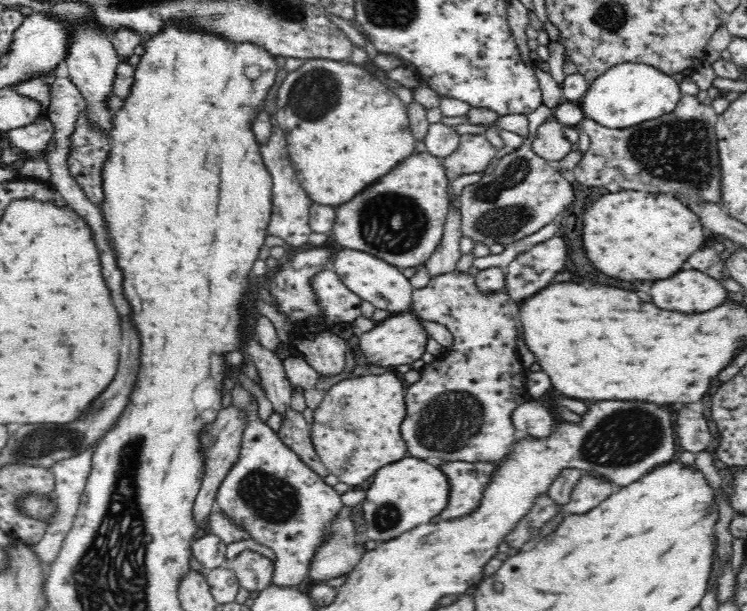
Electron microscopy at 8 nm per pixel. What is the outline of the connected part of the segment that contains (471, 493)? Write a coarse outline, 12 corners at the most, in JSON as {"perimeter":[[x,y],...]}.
{"perimeter":[[497,462],[438,465],[450,485],[442,520],[478,508]]}

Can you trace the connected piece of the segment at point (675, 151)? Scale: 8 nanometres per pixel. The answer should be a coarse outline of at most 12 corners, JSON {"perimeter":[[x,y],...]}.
{"perimeter":[[682,95],[633,127],[585,117],[584,186],[720,202],[718,115]]}

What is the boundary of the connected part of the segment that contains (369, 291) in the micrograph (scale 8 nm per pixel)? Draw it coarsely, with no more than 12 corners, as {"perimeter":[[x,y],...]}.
{"perimeter":[[343,248],[330,266],[362,300],[392,314],[410,310],[403,269]]}

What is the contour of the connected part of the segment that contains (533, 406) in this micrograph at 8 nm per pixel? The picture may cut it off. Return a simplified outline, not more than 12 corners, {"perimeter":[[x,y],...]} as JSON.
{"perimeter":[[534,399],[511,419],[518,435],[547,437],[556,424]]}

